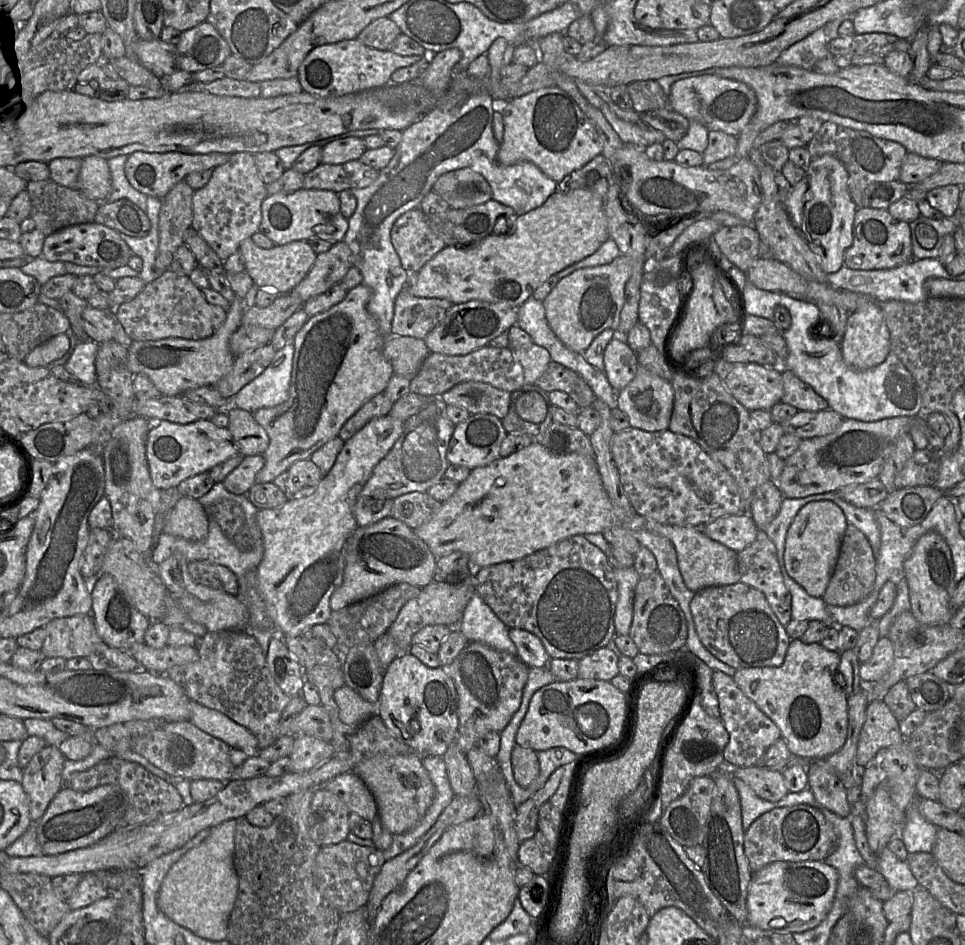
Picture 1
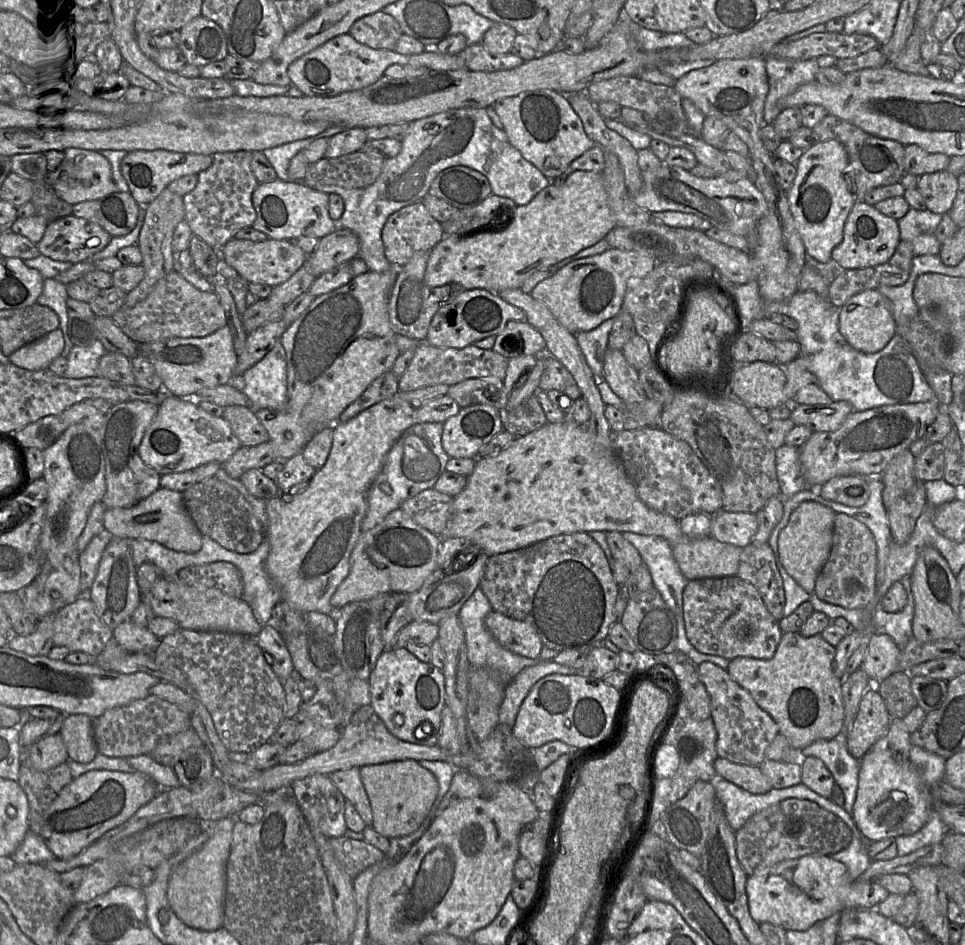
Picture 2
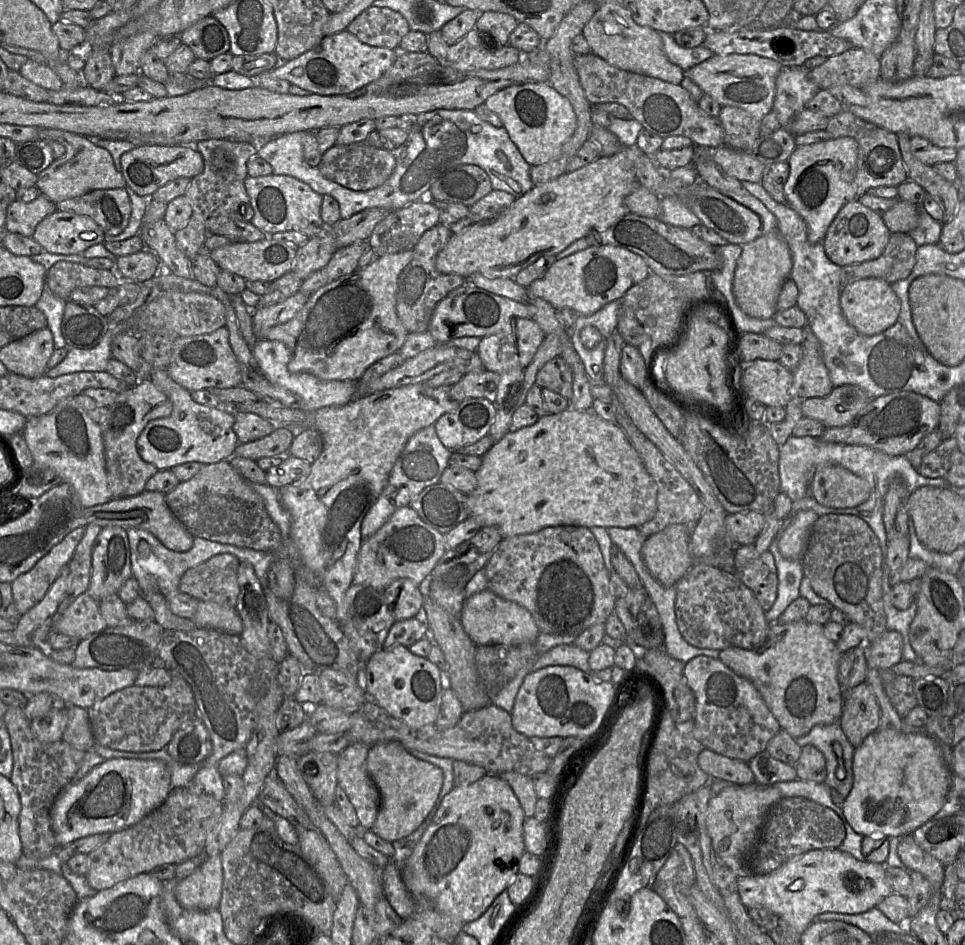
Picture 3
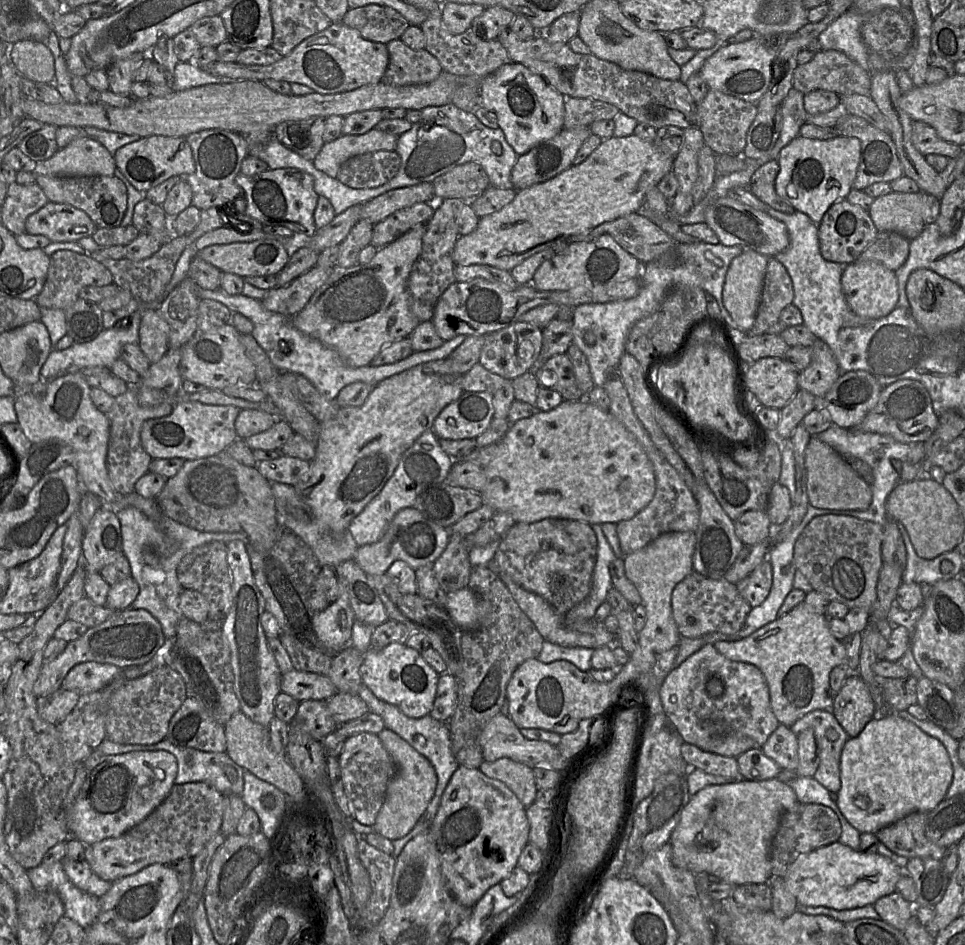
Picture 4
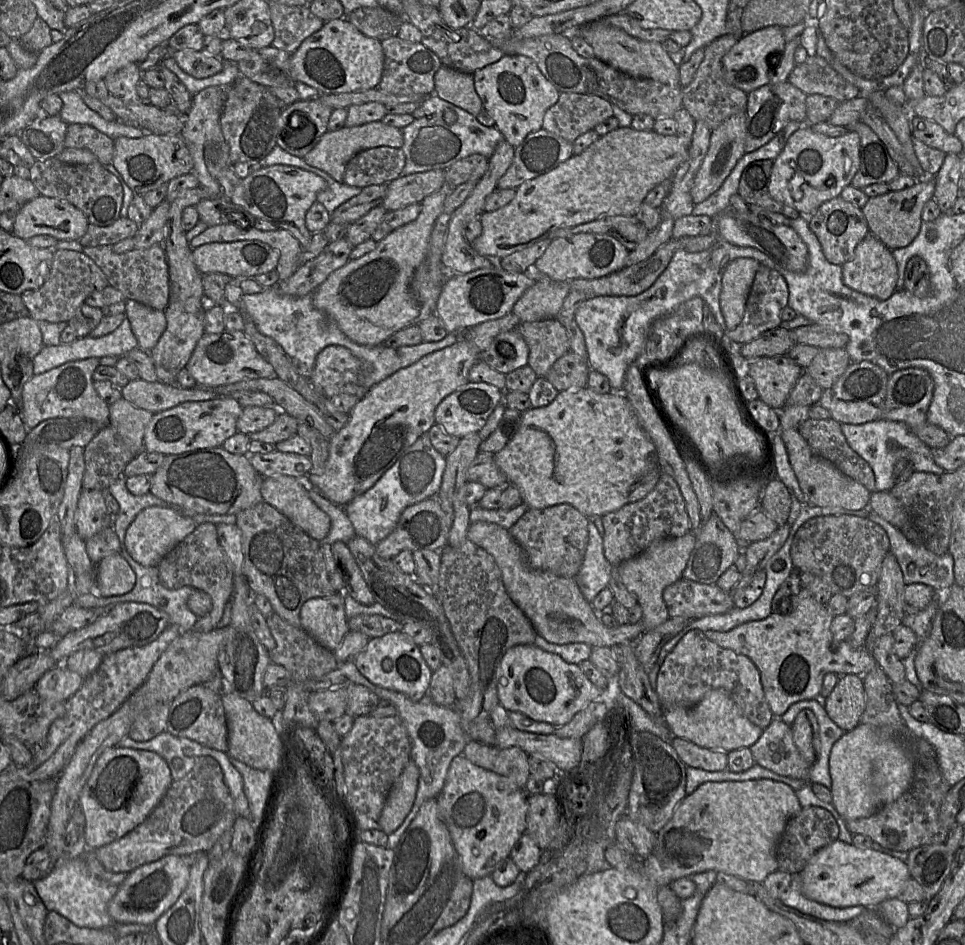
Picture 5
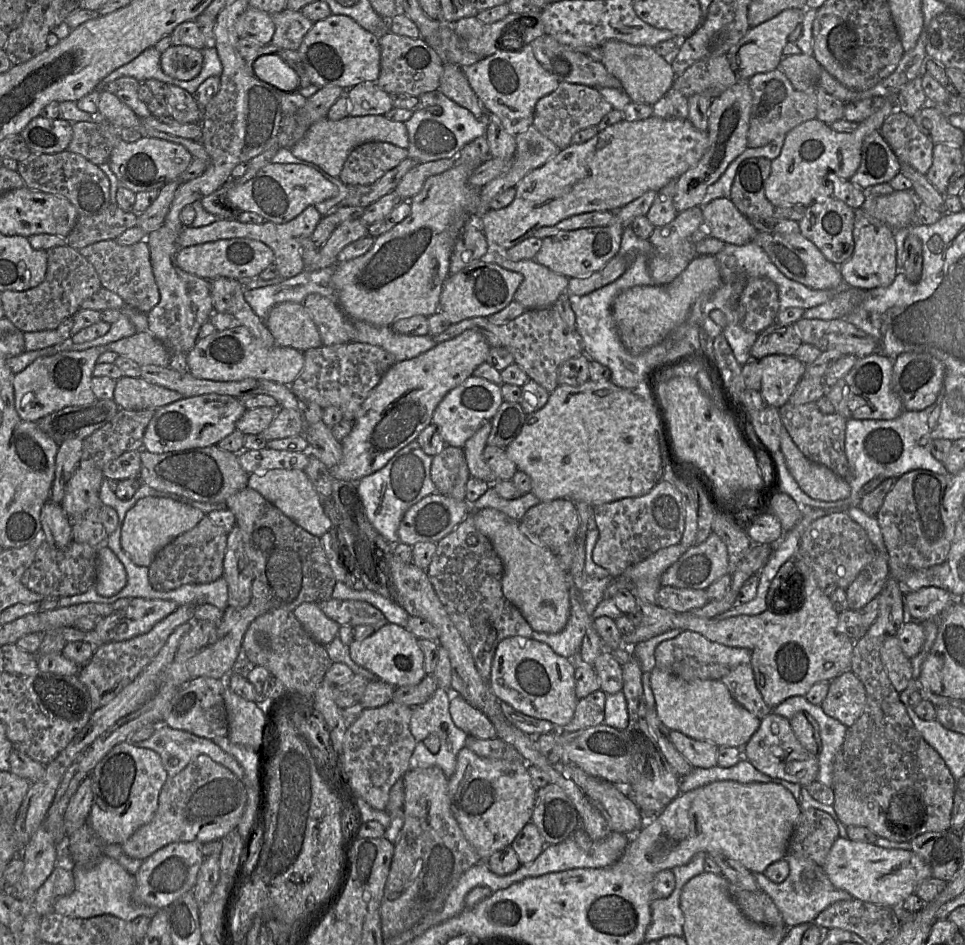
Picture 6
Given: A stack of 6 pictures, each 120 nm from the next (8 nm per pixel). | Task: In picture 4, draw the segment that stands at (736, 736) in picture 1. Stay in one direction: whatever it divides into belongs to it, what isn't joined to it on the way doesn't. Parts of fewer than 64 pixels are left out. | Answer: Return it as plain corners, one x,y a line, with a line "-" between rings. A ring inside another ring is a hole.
705,644
679,666
674,667
665,676
659,694
671,725
678,731
684,742
700,749
712,736
726,734
748,736
756,742
757,748
761,748
780,724
772,711
769,688
763,673
750,663
729,660
720,654
713,644

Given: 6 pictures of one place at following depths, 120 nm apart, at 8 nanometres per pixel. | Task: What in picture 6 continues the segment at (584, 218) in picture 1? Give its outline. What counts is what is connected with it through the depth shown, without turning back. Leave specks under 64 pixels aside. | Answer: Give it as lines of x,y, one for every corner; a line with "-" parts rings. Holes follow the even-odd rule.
651,116
645,120
627,122
626,120
618,122
614,125
607,127
605,130
599,132
590,140
582,144
570,144
565,149
560,150
554,157
549,159
542,166
530,171
526,174
514,187
516,190
515,197
513,201
506,207
497,210
487,210
478,220
477,223
480,225
486,239
491,245
493,250
505,251
509,248
517,245
523,240
535,237
534,232
541,227
553,226
573,215
593,212
593,211
610,211
616,212
626,204
632,202
633,200
639,198
647,191
658,192
663,187
665,187
670,181
677,180
680,176
686,173
689,169
694,167
703,157
705,152
709,147
709,136
708,132
702,132
696,129
689,119
663,119
656,116

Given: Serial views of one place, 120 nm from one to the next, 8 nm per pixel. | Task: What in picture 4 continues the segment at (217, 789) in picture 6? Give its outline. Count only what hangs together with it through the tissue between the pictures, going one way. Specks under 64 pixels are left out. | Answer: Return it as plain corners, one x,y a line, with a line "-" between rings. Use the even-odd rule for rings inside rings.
207,783
174,784
164,801
142,822
118,837
85,845
85,860
99,878
113,883
153,864
166,865
181,858
193,858
216,833
220,832
223,804
224,795

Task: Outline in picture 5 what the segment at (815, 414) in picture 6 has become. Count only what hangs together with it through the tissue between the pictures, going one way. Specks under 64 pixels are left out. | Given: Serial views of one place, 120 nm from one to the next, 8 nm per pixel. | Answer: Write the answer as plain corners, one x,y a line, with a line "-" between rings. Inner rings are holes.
808,418
797,430
815,454
829,460
845,476
862,484
870,495
876,492
871,467
849,447
842,433
841,423
832,418

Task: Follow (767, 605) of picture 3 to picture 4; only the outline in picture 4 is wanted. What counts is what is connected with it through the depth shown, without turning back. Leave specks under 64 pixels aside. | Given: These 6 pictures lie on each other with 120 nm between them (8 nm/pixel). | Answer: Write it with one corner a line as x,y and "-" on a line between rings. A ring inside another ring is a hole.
766,558
749,575
736,583
740,595
754,608
767,598
772,586
772,566

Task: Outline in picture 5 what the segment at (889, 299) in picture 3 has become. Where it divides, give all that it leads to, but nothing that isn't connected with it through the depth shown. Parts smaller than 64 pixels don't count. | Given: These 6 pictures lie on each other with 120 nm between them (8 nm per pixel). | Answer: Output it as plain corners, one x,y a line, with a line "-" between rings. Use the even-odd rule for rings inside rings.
869,233
856,247
853,257
842,265
843,282
849,288
884,301
896,291
898,268
892,251

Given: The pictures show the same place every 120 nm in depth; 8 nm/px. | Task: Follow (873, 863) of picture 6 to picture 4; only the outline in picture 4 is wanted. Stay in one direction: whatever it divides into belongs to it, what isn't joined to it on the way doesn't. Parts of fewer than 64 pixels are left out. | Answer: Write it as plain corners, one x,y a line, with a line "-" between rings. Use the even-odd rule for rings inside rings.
836,841
799,856
788,868
784,880
799,905
849,910
873,905
878,899
896,892
903,871
888,857
853,850

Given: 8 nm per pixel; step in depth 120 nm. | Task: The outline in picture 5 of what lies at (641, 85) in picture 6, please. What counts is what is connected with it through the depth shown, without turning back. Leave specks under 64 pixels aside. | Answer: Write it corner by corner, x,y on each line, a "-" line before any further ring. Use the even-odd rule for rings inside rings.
604,19
595,20
579,28
579,35
593,47
594,57
610,67
635,78
648,78
669,85
680,86
680,72
659,42
647,42
630,36

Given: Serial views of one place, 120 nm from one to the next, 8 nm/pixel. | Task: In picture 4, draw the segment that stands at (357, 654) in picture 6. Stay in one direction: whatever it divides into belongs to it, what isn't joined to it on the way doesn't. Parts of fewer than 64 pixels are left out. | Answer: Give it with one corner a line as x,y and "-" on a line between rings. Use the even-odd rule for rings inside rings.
391,643
384,648
371,647
360,666
362,682
379,699
395,705
410,718
430,714
435,700
439,674
425,662
422,653
406,644

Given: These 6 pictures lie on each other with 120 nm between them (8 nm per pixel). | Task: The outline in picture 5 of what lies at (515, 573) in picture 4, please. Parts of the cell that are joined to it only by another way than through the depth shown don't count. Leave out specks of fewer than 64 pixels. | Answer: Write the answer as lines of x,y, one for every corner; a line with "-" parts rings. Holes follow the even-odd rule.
558,504
542,509
529,509
509,530
522,548
528,564
557,576
575,578
579,573
589,540
589,518
570,504

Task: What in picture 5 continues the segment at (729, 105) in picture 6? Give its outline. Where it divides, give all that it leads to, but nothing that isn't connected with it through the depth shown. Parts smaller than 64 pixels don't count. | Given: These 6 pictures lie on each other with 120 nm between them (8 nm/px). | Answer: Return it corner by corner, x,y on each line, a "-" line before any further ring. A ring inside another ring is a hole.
747,112
736,114
711,132
709,150
696,174
691,189
691,196
695,205
708,199
722,186
737,162
745,154
746,118

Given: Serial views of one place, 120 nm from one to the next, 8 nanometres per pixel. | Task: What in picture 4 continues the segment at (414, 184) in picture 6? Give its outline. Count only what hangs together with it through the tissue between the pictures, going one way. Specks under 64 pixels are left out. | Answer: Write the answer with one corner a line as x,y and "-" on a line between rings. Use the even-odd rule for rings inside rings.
425,182
397,188
363,204
360,219
368,220
375,225
398,210
420,202
428,203
435,201
433,183

